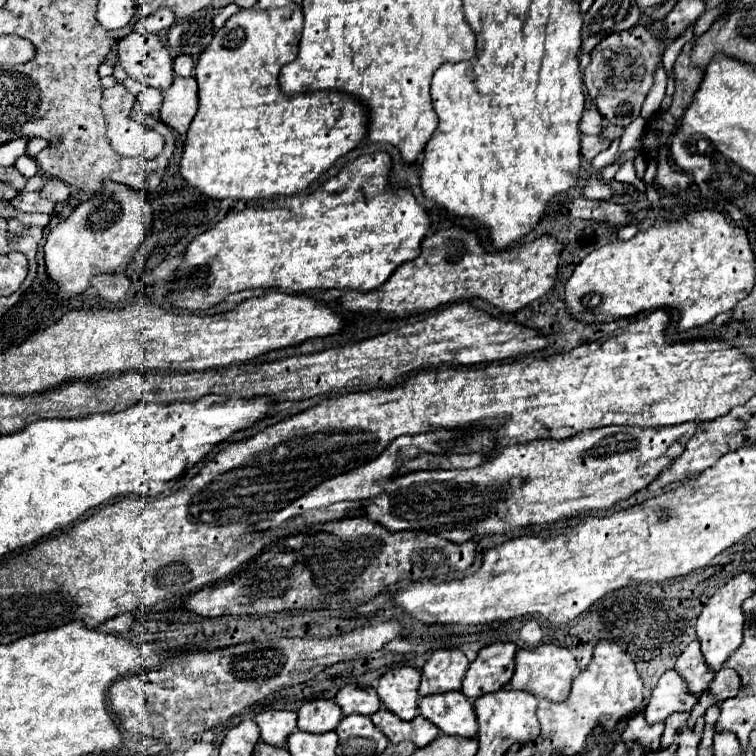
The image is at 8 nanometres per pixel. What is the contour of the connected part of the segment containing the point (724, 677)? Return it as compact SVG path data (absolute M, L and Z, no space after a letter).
M722 667L712 679L712 683L708 683L708 689L702 695L702 701L708 705L722 703L724 699L734 697L738 691L740 691L740 675L734 669Z

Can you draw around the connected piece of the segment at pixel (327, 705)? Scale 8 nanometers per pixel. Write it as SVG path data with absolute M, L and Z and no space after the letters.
M314 699L298 709L298 729L308 733L334 731L342 719L342 711L334 701Z

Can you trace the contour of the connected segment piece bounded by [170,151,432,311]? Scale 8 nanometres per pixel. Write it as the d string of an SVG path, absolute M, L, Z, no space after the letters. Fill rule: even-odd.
M378 151L368 155L368 173L346 165L336 177L308 193L298 209L248 207L238 213L228 213L220 223L186 247L186 255L176 269L178 279L176 289L170 293L170 303L178 309L202 311L218 305L230 293L248 287L282 289L288 293L302 293L308 289L378 289L396 267L420 255L420 243L432 225L426 207L414 199L412 191L390 185L390 171L392 157L386 151ZM366 183L370 195L364 191Z

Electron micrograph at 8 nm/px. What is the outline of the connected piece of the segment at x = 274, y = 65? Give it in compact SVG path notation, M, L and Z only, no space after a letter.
M290 3L286 7L278 9L240 9L236 15L232 15L222 29L216 31L212 43L206 47L206 51L200 55L198 65L194 69L194 79L198 83L198 113L194 121L190 123L188 135L186 135L186 145L182 153L182 163L180 163L180 173L182 177L202 191L204 195L212 199L260 199L260 197L270 197L270 195L296 195L304 191L316 177L320 177L336 159L352 151L368 131L368 111L366 107L352 95L340 93L340 91L308 91L308 93L294 93L294 95L284 95L278 83L278 73L280 69L296 59L298 53L298 43L300 43L300 33L302 33L302 7L298 3Z

